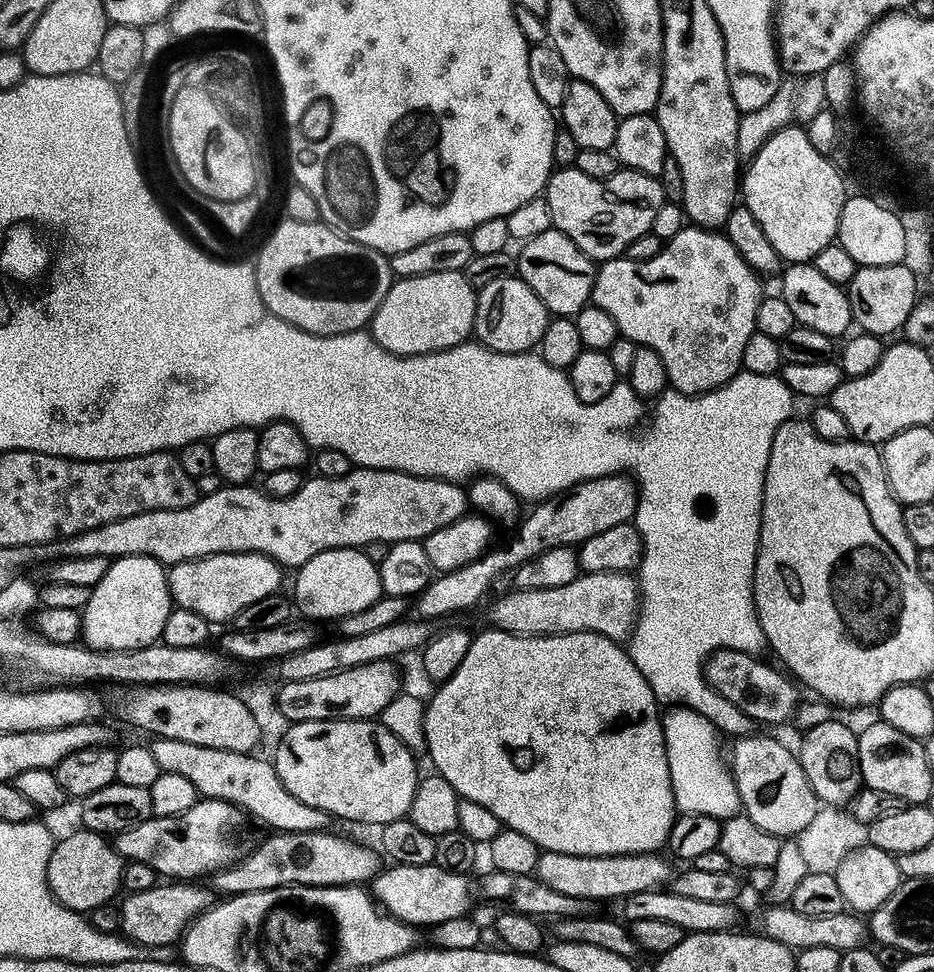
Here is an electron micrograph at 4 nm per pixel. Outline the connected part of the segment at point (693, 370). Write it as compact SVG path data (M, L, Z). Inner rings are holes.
M685 226L678 234L674 234L672 240L667 241L661 247L660 253L654 258L649 260L617 258L603 261L596 270L591 303L597 304L602 310L606 310L606 314L610 314L610 318L614 318L623 339L632 340L642 348L654 349L658 358L662 358L662 366L666 366L669 385L675 391L685 392L687 396L698 396L701 392L712 392L715 388L721 388L726 381L732 380L736 377L737 372L741 371L742 350L746 350L746 342L750 342L753 332L756 331L756 315L762 299L760 283L762 283L761 277L746 263L742 254L738 254L738 250L734 250L734 246L728 240L727 235L707 228Z

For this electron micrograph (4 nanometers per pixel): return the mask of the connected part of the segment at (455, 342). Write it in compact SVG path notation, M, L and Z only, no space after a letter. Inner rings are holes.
M463 272L397 279L372 315L370 335L380 348L396 356L444 352L465 343L473 335L476 327L476 293L477 289L466 282Z

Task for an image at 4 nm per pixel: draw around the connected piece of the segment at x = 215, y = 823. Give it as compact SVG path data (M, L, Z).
M197 799L190 810L181 816L153 816L152 819L142 822L142 826L134 826L134 830L117 832L114 836L114 847L119 856L125 861L137 860L150 866L164 878L198 878L203 872L215 874L232 864L237 864L243 856L248 855L254 847L250 817L243 808L225 800Z

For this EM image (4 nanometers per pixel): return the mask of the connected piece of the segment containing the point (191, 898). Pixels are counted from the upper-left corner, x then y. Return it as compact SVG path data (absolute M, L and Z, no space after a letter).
M160 882L150 890L125 895L120 908L119 931L144 948L167 948L183 937L189 924L214 903L211 887L198 888L194 882Z

